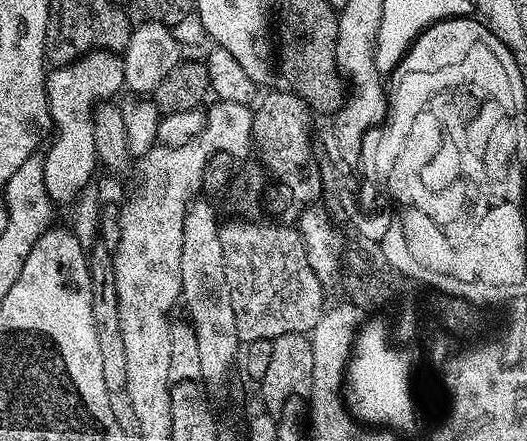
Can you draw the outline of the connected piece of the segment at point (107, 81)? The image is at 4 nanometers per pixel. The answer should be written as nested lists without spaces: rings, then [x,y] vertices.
[[[91,50],[83,58],[76,62],[70,62],[68,66],[56,66],[47,74],[47,103],[51,109],[51,121],[55,139],[51,142],[47,154],[42,155],[43,171],[45,172],[45,186],[52,203],[74,203],[84,190],[88,189],[91,176],[97,167],[97,155],[95,152],[95,137],[93,136],[93,114],[100,102],[114,99],[115,93],[124,89],[123,60],[114,50]]]

